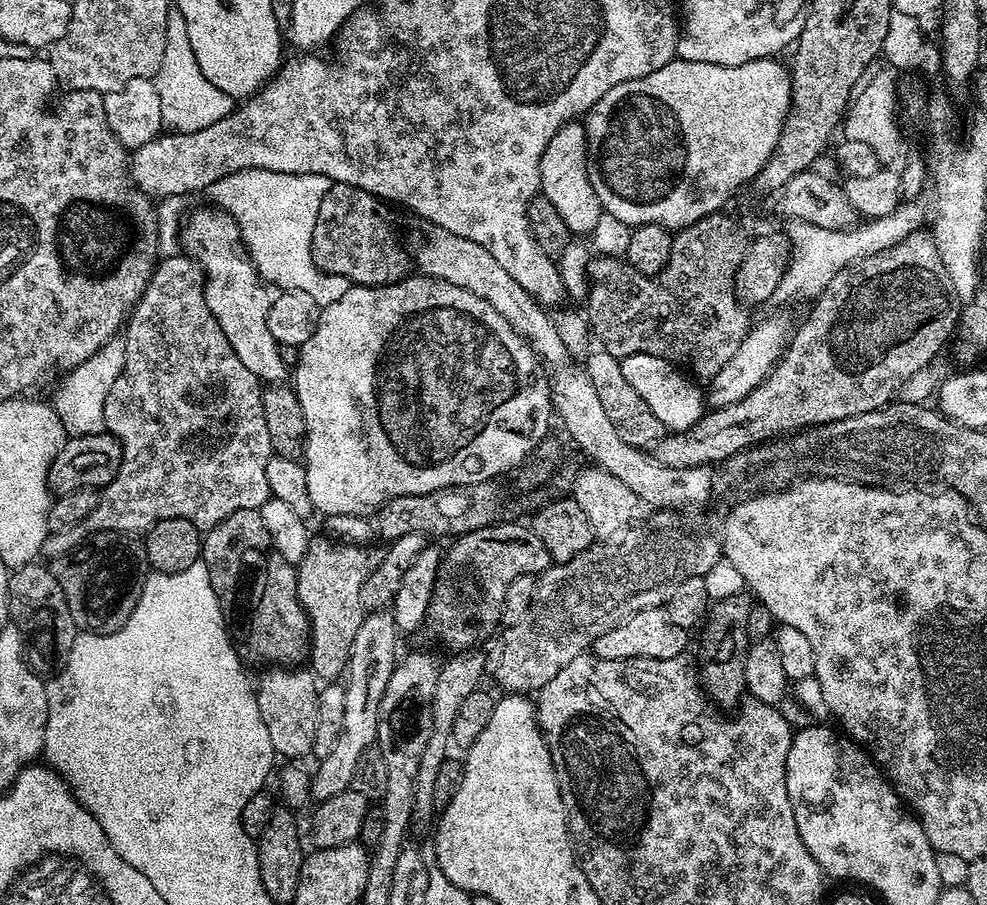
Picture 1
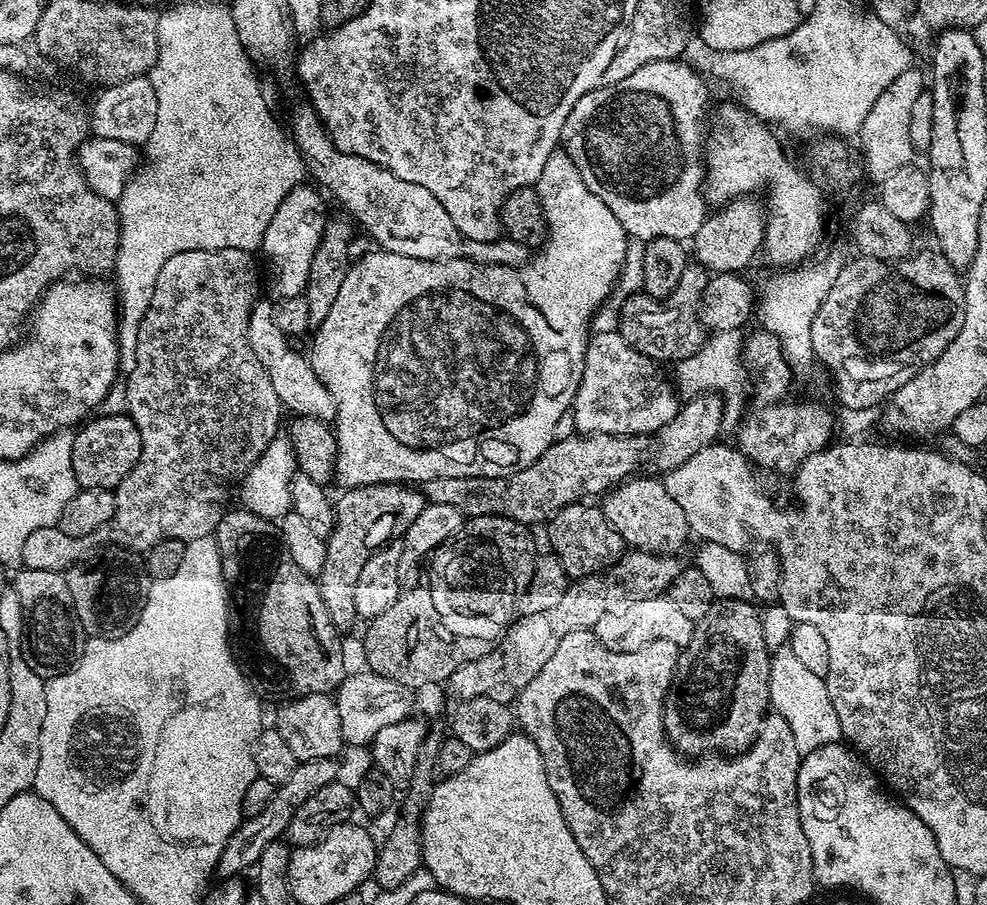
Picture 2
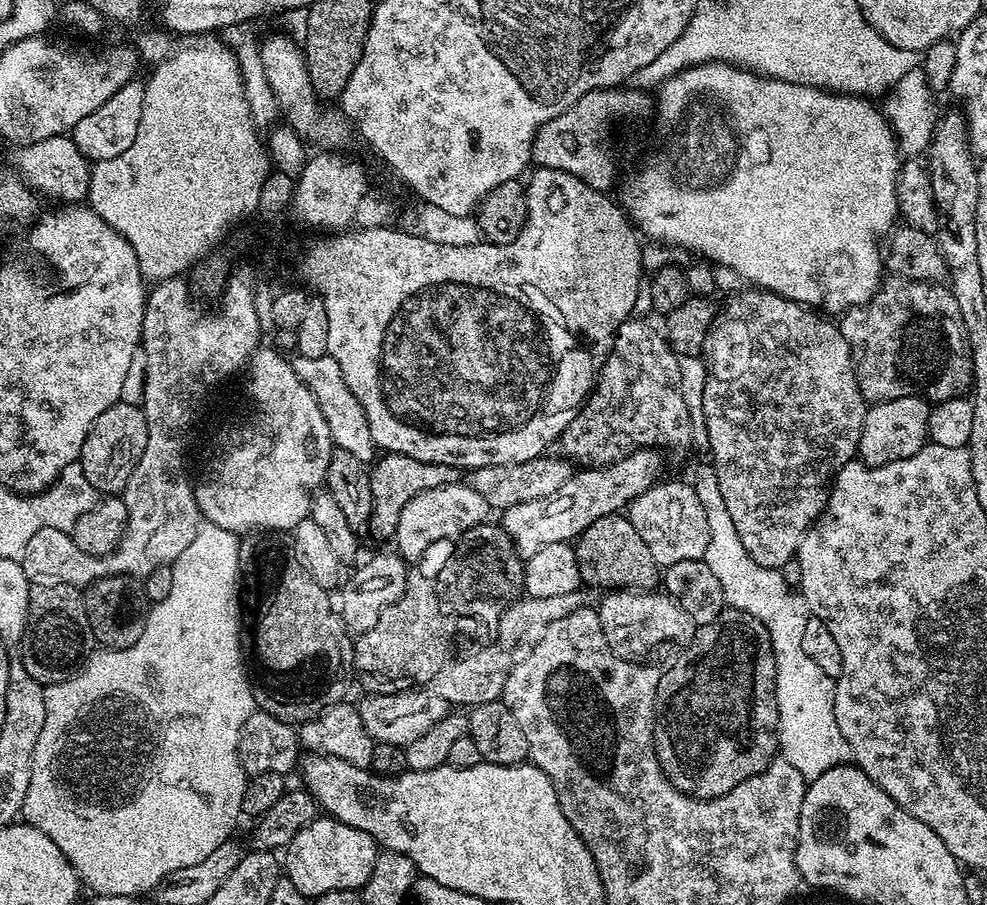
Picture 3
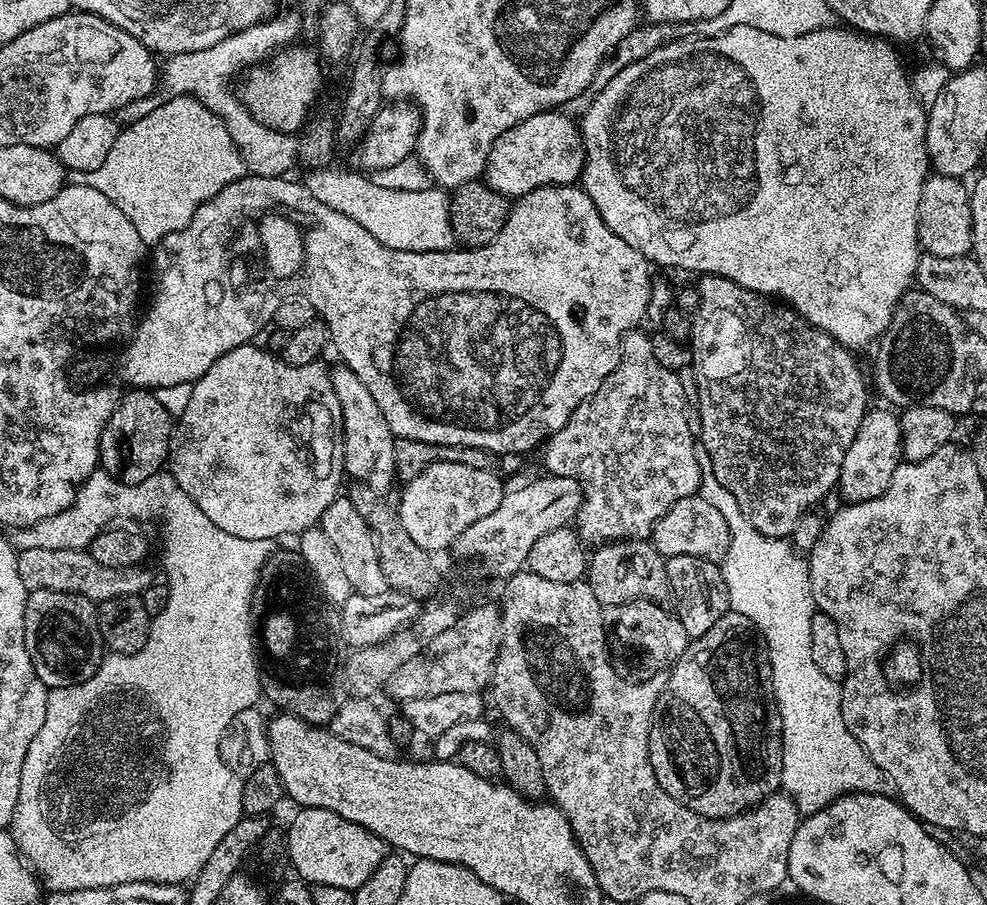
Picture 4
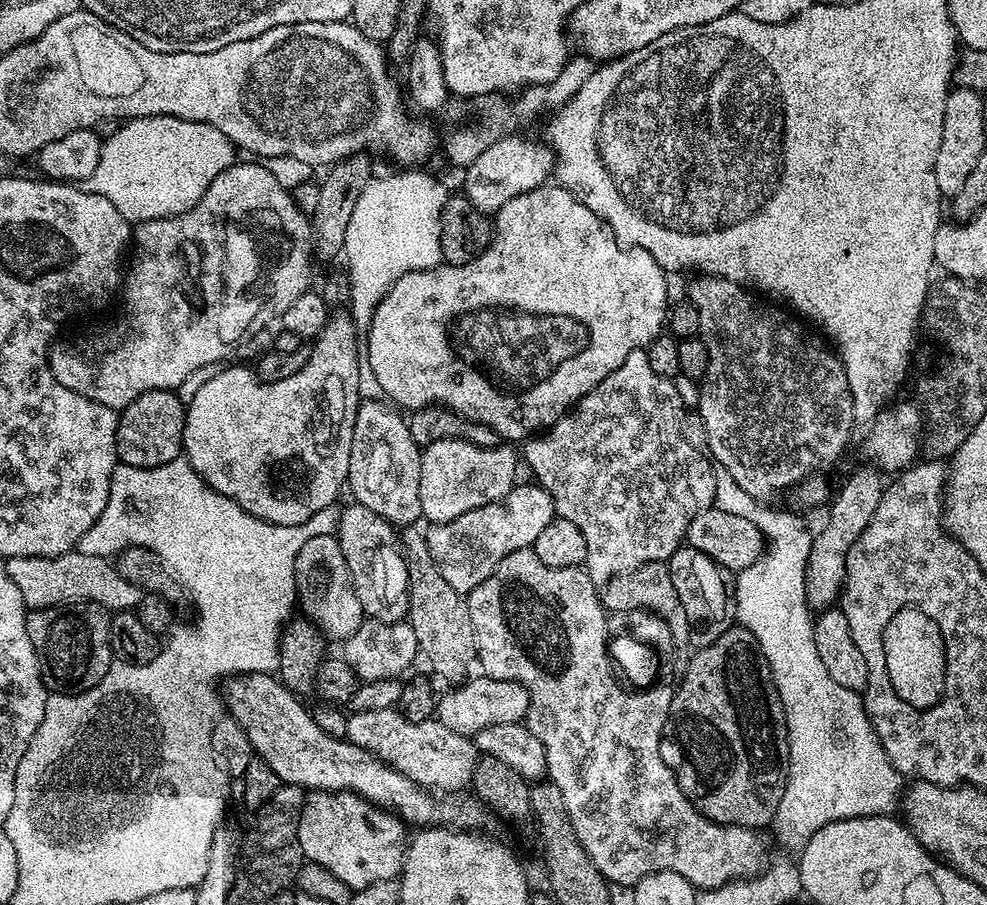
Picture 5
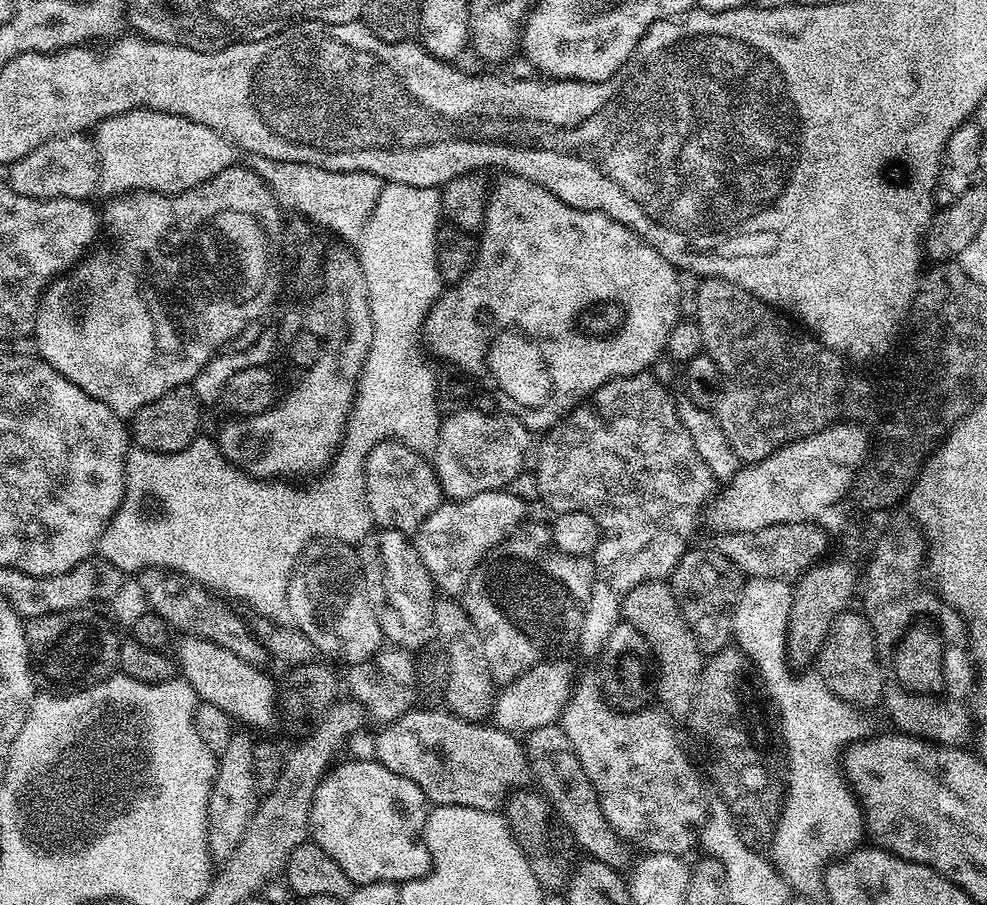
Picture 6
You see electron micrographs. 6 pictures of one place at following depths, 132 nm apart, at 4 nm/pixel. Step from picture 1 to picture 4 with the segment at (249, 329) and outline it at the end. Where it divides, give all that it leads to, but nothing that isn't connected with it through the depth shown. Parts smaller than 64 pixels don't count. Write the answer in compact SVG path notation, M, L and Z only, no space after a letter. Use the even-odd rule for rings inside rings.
M346 366L333 367L332 385L338 394L338 402L342 406L342 422L344 423L344 470L353 481L369 484L381 490L388 490L392 483L397 483L396 474L396 442L390 426L378 410L378 402L374 402L374 394L362 386L362 378L354 374Z

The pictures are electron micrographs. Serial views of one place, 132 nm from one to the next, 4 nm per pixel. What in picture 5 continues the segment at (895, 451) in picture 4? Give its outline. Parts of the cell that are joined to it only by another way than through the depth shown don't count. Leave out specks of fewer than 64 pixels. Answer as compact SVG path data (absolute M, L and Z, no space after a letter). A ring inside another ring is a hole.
M867 467L858 469L837 492L835 489L827 505L828 521L820 533L817 531L813 535L810 558L806 562L806 602L813 610L833 607L839 601L840 592L844 588L846 558L854 542L858 542L862 530L866 530L866 526L870 524L870 518L874 518L878 502L882 502L885 481L880 481L881 473L875 467Z

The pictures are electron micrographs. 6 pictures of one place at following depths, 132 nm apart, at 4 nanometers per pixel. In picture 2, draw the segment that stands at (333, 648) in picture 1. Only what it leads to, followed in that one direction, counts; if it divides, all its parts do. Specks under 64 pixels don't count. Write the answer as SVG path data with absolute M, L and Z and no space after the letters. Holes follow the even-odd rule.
M404 482L395 484L367 484L361 488L349 488L341 491L339 500L335 501L336 525L332 527L332 532L326 541L326 562L322 566L318 577L319 588L322 602L325 603L326 610L329 612L330 620L339 630L345 630L352 623L357 623L358 617L354 610L354 582L358 582L358 573L362 566L371 558L372 554L384 547L392 540L403 537L404 532L418 518L418 514L424 508L426 497L423 491L414 489Z

